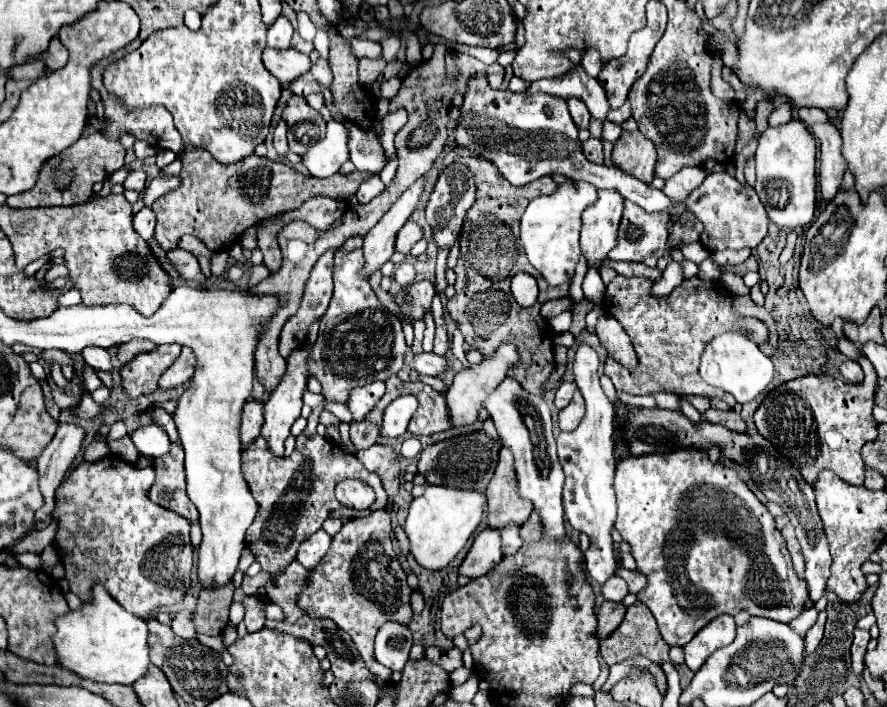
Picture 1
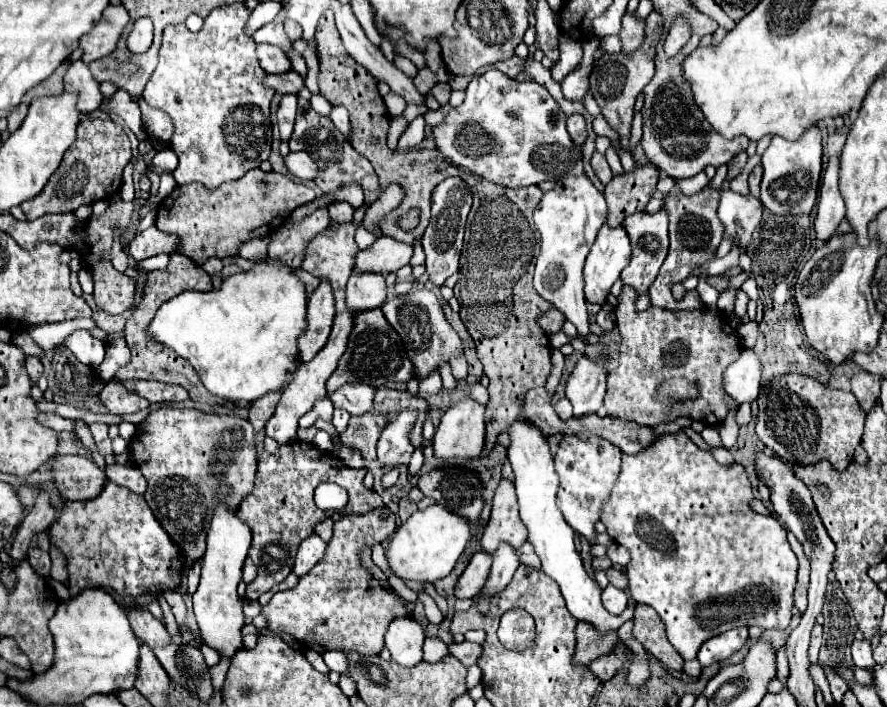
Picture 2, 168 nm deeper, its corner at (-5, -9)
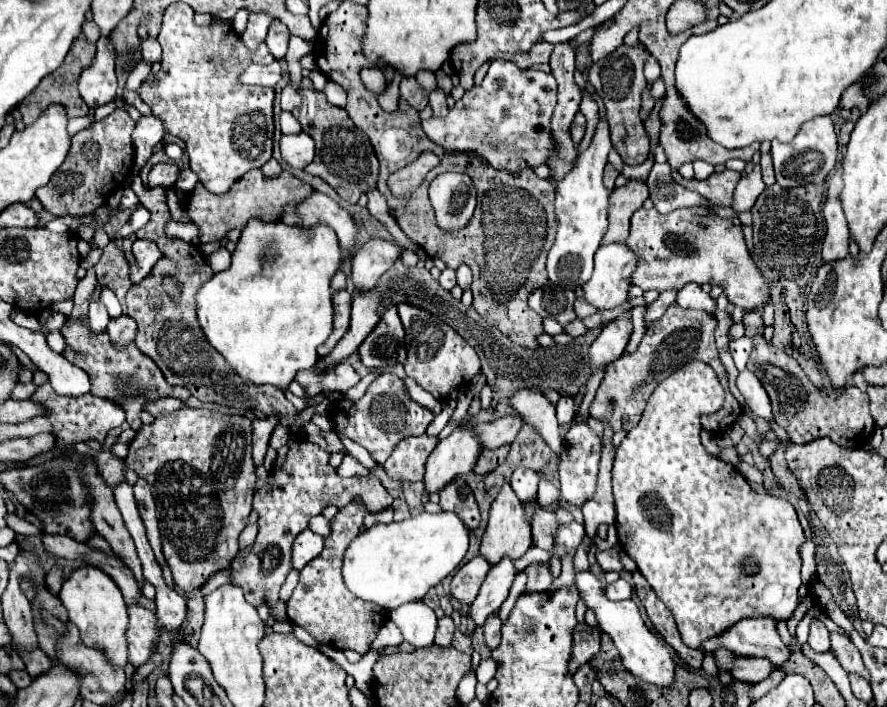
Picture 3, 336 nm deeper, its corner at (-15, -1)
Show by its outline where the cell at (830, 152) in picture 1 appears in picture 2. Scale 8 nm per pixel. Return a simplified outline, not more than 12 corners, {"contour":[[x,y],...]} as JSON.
{"contour":[[829,158],[823,174],[815,234],[827,242],[845,204],[839,194],[839,160]]}

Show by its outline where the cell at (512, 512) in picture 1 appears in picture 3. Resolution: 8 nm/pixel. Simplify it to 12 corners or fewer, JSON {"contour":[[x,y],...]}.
{"contour":[[505,482],[491,504],[481,554],[521,558],[531,548],[523,504]]}

